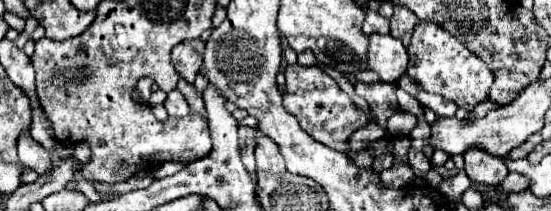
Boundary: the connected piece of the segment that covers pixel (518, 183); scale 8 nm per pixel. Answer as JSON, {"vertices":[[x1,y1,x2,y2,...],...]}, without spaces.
{"vertices":[[510,172,508,176,506,176,506,180,502,180,502,184,498,186,498,190,504,192,504,194,524,192,525,190,528,190,528,182,526,182,526,178,524,178,522,174]]}

